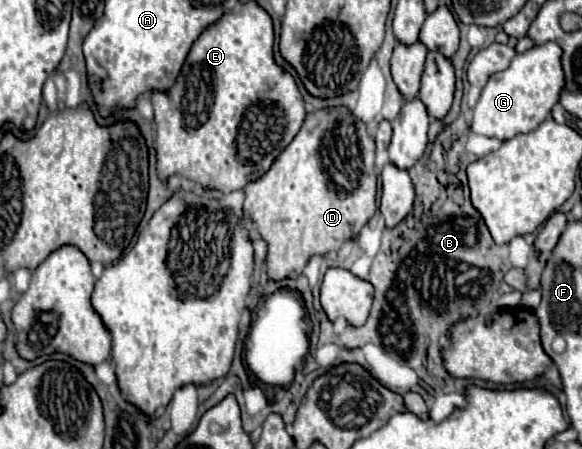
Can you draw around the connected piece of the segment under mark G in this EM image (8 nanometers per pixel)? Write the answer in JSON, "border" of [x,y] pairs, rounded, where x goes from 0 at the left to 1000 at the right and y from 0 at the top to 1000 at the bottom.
{"border":[[[936,94],[888,120],[871,156],[840,174],[820,236],[813,241],[809,290],[816,298],[875,312],[895,294],[912,294],[936,272],[947,258],[950,236],[960,227],[971,192],[964,125],[967,111],[957,94]]]}

